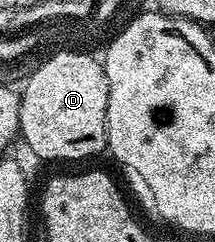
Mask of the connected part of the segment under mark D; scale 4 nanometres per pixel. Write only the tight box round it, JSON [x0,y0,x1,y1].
[19,55,109,162]

